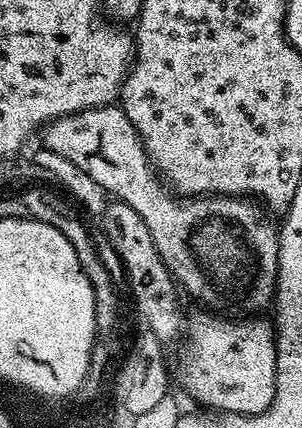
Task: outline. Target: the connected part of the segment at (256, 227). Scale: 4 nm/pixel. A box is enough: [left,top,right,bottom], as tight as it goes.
[43,106,280,318]

